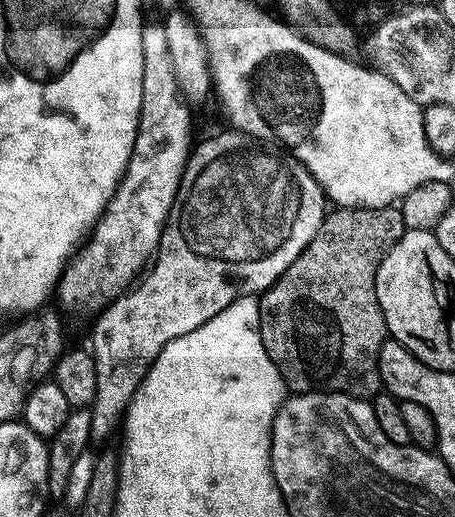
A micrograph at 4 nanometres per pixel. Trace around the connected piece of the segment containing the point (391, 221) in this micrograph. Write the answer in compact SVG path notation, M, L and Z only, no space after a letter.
M397 206L338 207L331 210L323 218L316 237L312 237L312 241L308 241L308 245L302 250L300 257L296 257L296 261L292 261L292 265L288 265L288 269L284 269L284 273L267 291L261 292L258 299L258 332L260 333L260 341L264 345L268 357L281 373L283 384L291 392L341 391L343 395L373 397L383 390L382 381L378 377L378 354L383 343L387 342L388 332L384 321L384 313L380 309L380 301L376 297L376 273L380 269L380 261L384 261L388 249L392 249L392 245L396 245L396 241L400 241L400 237L405 231L406 226L402 220L402 213Z

